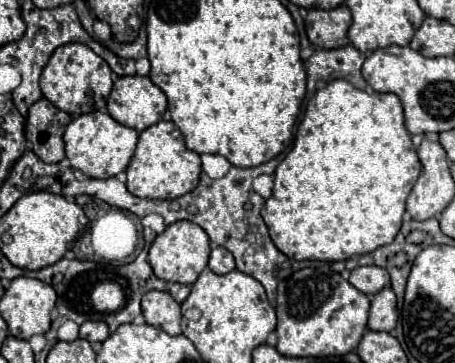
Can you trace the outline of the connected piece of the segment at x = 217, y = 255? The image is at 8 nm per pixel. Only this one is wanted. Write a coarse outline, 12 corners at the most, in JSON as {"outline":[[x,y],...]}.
{"outline":[[214,247],[208,267],[218,273],[234,271],[234,257],[224,247]]}

